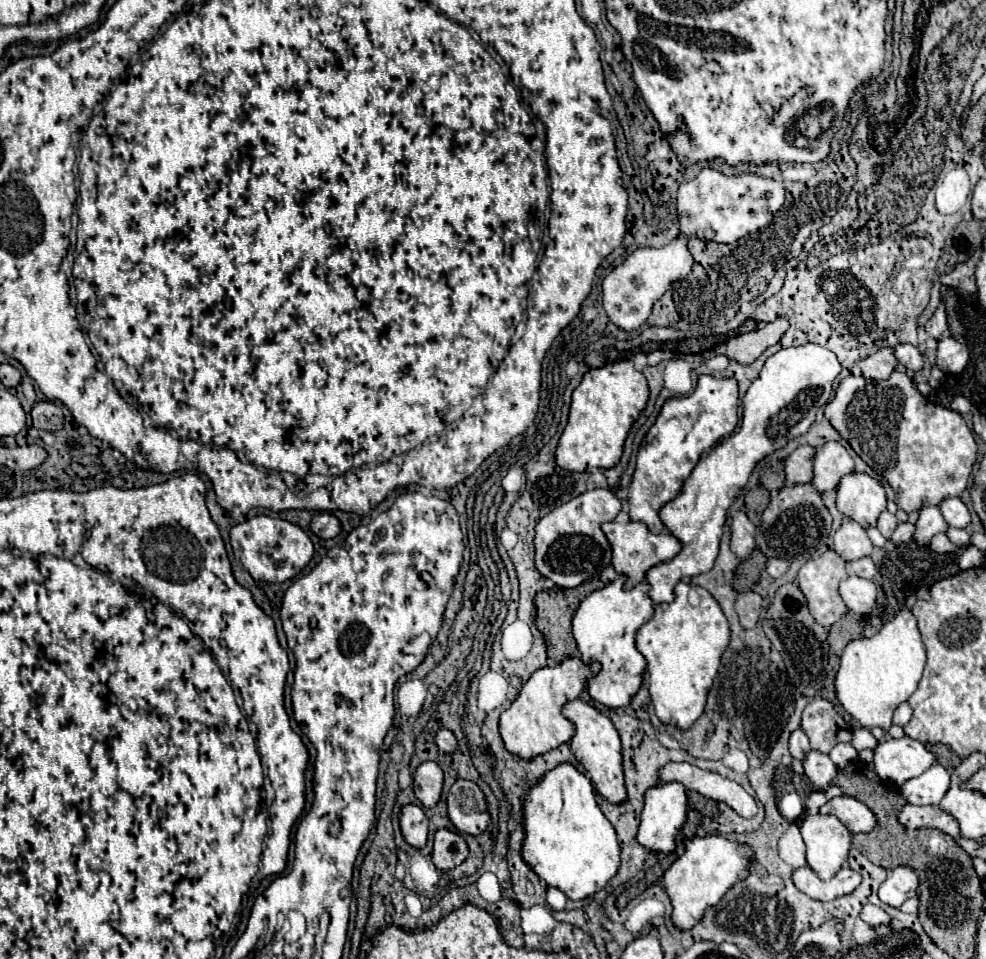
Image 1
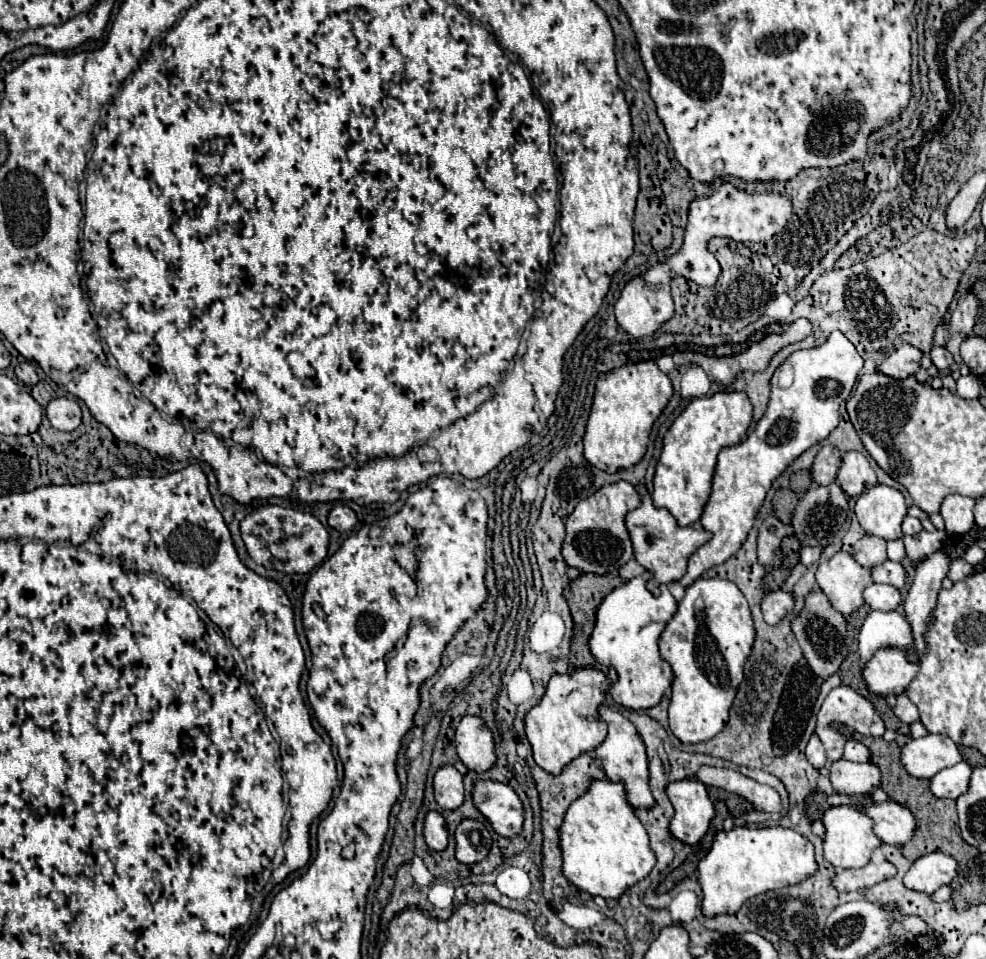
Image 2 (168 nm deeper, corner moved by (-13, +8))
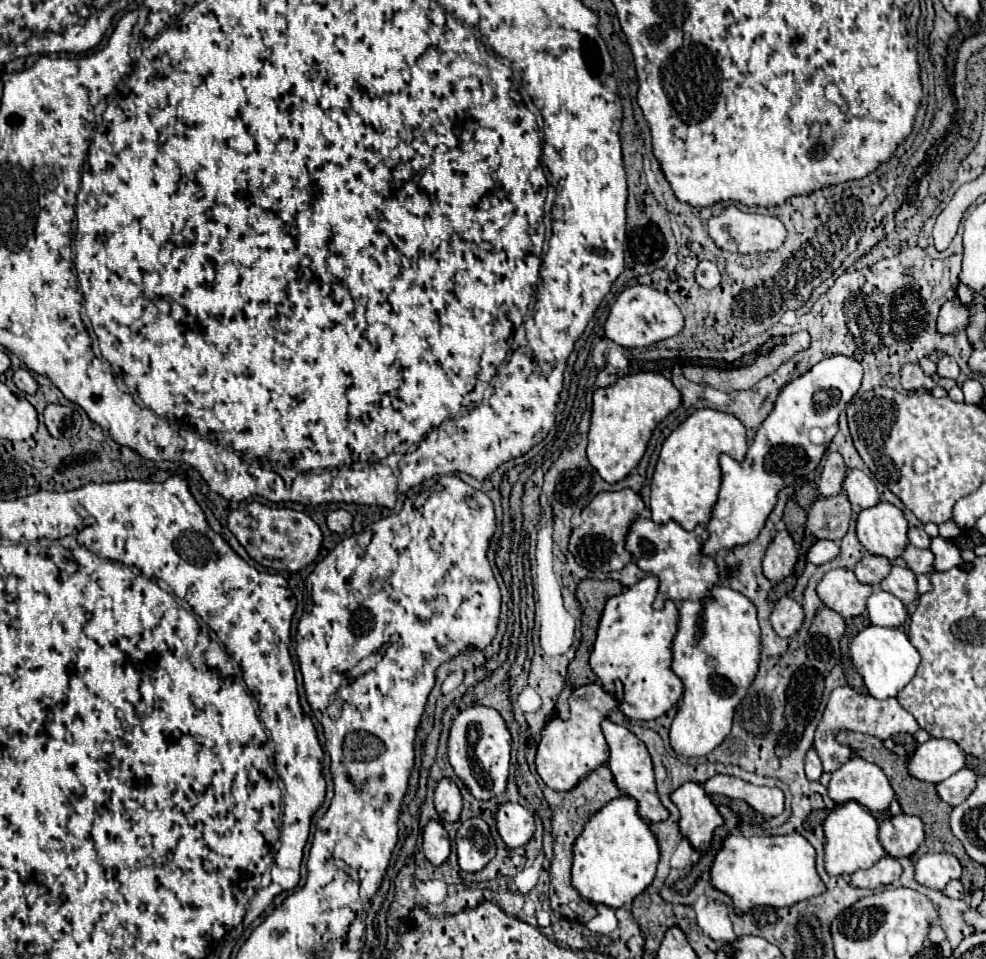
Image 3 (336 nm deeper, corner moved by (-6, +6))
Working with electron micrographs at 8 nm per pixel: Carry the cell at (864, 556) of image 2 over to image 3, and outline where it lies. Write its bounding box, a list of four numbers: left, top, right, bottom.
[854,554,890,586]

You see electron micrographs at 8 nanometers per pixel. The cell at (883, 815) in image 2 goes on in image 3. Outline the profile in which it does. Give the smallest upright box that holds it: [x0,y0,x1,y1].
[878,814,924,858]

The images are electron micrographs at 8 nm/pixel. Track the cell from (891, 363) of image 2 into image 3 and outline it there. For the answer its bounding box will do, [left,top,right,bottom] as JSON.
[900,364,934,390]

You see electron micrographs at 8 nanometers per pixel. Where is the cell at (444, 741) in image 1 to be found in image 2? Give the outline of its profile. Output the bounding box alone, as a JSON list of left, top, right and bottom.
[455,716,497,772]

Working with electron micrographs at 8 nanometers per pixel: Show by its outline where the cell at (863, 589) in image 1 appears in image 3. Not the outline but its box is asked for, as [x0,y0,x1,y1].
[866,590,908,626]

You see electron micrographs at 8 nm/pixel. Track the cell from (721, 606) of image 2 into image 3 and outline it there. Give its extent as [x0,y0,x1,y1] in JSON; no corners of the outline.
[670,584,760,756]

